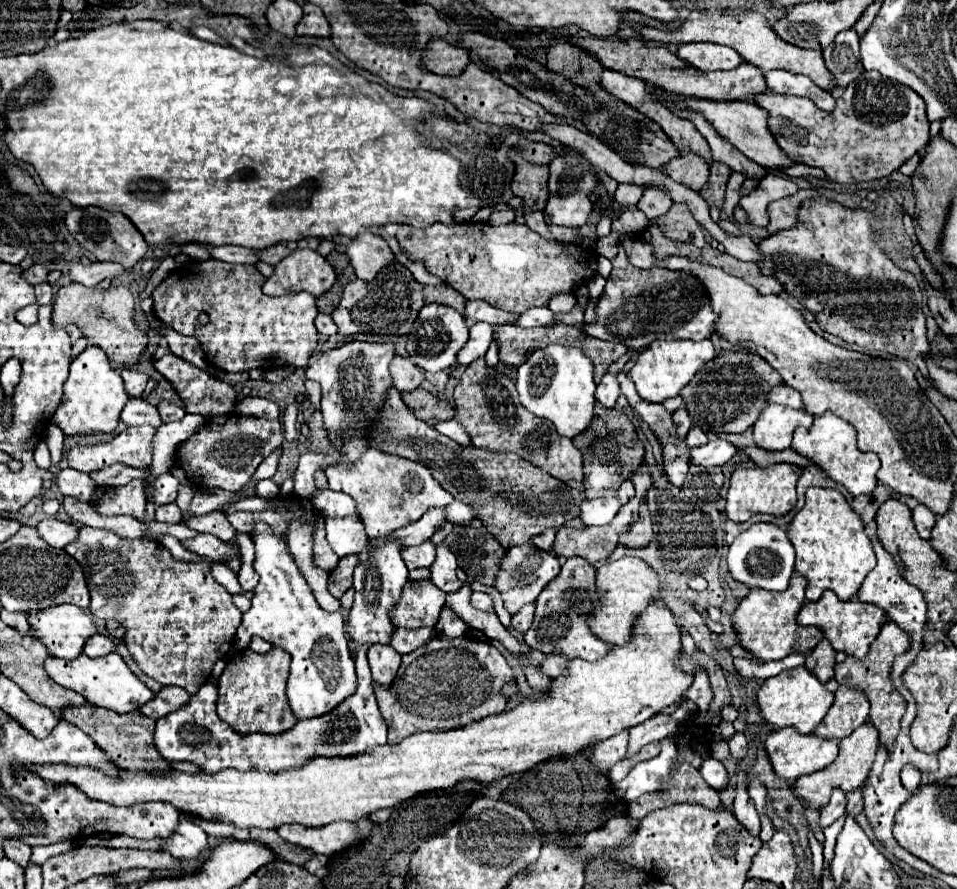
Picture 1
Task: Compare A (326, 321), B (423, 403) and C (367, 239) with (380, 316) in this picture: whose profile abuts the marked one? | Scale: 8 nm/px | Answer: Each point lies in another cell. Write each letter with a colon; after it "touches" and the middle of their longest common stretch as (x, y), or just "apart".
A: touches (334, 322)
B: apart
C: touches (376, 273)

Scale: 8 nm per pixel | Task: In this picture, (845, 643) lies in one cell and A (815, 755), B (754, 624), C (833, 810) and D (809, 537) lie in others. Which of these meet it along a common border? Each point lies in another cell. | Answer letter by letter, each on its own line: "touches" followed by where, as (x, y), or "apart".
A: apart
B: touches (809, 624)
C: apart
D: touches (834, 592)

